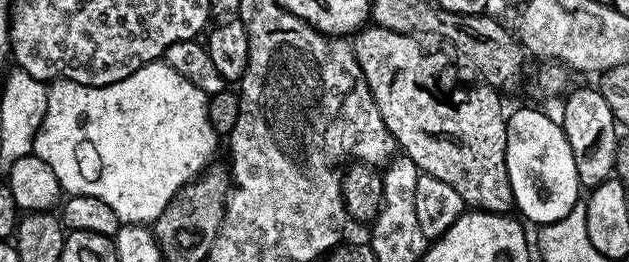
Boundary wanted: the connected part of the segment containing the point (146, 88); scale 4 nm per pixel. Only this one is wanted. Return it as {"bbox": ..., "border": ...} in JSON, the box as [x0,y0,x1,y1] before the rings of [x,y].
{"bbox":[32,59,220,225],"border":[[[159,59],[140,67],[134,74],[128,75],[126,79],[120,79],[119,82],[112,83],[110,86],[82,86],[66,80],[53,82],[47,91],[47,111],[44,112],[43,123],[34,136],[32,153],[33,156],[44,159],[44,163],[48,163],[48,167],[52,167],[63,194],[92,195],[92,199],[100,199],[101,202],[108,203],[108,207],[112,207],[112,211],[116,211],[119,222],[140,225],[157,221],[159,215],[164,211],[164,207],[168,207],[168,203],[176,196],[178,190],[189,185],[215,160],[214,148],[217,147],[218,141],[220,141],[219,134],[210,128],[206,93],[166,64],[165,60]]]}

